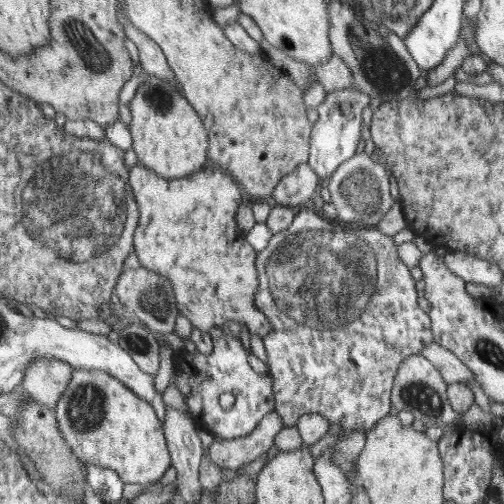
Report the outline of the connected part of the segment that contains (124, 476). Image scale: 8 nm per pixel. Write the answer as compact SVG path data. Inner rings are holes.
M74 368L72 380L54 411L63 438L80 462L113 470L124 484L154 486L172 465L163 421L156 414L155 407L104 371Z

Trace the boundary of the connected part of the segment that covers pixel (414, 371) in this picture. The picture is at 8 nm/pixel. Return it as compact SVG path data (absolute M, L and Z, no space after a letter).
M423 354L412 355L400 365L399 374L395 378L395 386L391 390L391 404L398 410L412 412L416 420L422 420L425 425L439 425L454 423L458 414L452 410L450 402L446 400L446 382L442 372Z

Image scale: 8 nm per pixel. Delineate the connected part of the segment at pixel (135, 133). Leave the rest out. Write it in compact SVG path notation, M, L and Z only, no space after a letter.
M152 74L147 75L148 79L140 83L130 102L132 122L128 127L138 162L165 179L190 176L204 169L209 163L210 149L210 132L206 124L187 102L180 87Z

